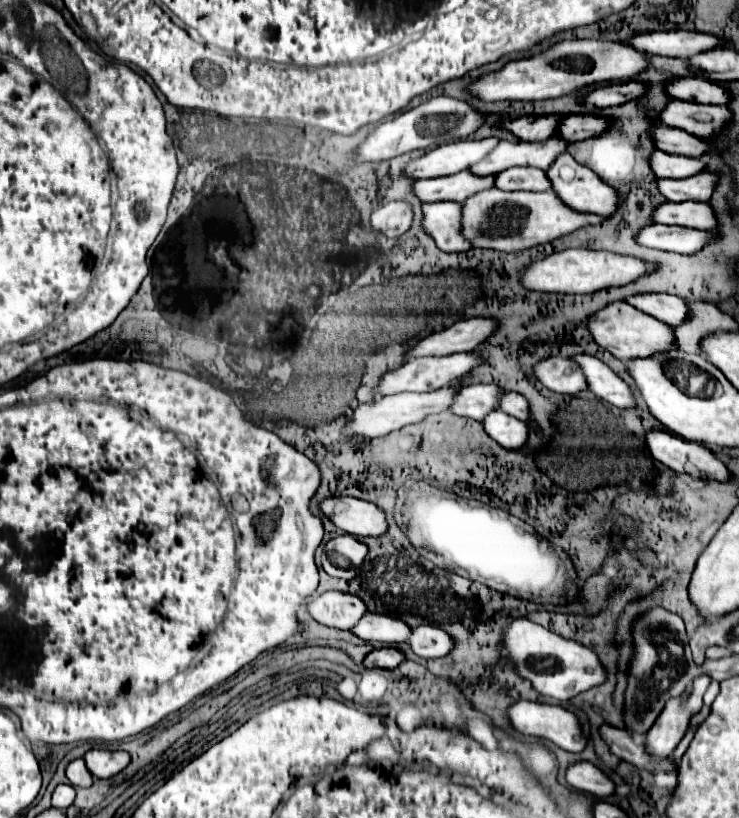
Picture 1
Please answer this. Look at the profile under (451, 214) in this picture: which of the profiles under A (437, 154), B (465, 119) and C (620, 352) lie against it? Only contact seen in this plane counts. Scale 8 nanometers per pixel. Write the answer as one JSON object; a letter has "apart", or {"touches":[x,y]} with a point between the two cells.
{"A":"apart","B":"apart","C":"apart"}

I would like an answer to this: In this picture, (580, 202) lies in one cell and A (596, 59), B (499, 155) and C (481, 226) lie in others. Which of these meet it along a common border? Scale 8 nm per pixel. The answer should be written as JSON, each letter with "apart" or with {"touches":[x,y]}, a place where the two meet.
{"A":"apart","B":{"touches":[554,160]},"C":{"touches":[573,208]}}

